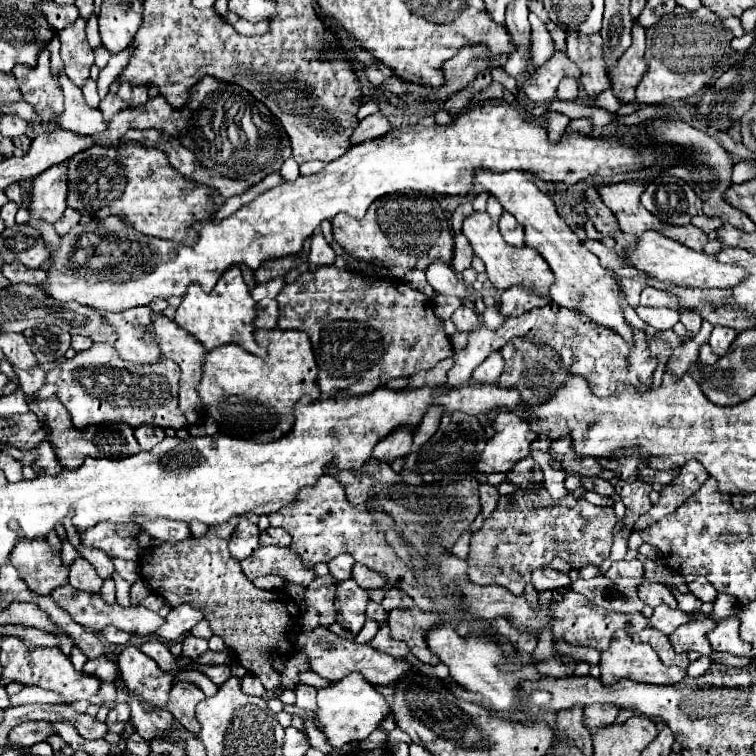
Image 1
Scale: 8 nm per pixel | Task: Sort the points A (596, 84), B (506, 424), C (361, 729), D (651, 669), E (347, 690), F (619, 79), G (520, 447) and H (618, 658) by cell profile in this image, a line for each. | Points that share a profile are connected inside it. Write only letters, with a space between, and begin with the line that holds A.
A
B G
C E
D H
F

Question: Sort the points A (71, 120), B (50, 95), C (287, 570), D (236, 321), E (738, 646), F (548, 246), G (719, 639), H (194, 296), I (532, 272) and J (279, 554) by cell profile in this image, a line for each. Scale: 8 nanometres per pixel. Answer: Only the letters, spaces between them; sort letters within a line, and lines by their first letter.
A
B
C J
D H
E G
F
I

